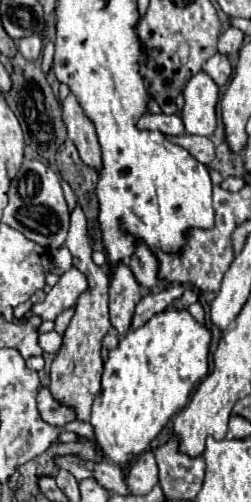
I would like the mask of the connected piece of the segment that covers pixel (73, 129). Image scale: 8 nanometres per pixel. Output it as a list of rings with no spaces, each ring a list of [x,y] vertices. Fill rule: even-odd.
[[[69,94],[63,102],[63,122],[67,126],[67,134],[73,140],[75,148],[79,150],[79,156],[85,164],[93,166],[95,170],[101,168],[101,148],[95,134],[93,122],[83,114],[77,98]]]

